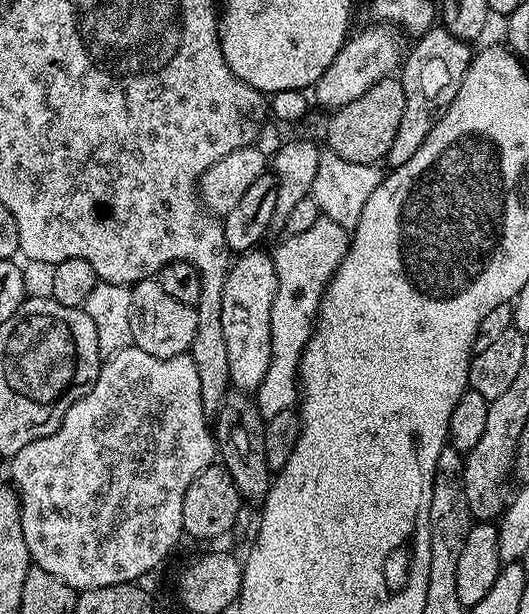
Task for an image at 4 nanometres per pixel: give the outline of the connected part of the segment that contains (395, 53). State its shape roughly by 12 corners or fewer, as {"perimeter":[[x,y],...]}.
{"perimeter":[[395,25],[353,32],[316,81],[335,111],[393,76],[406,56]]}

